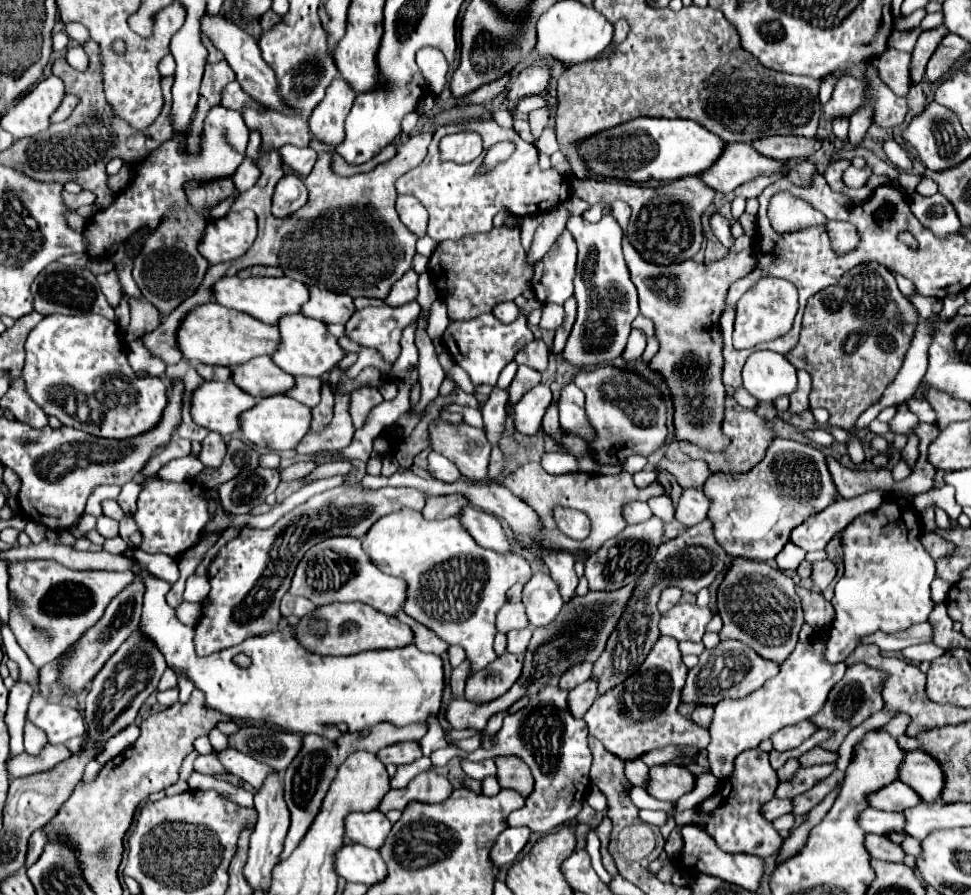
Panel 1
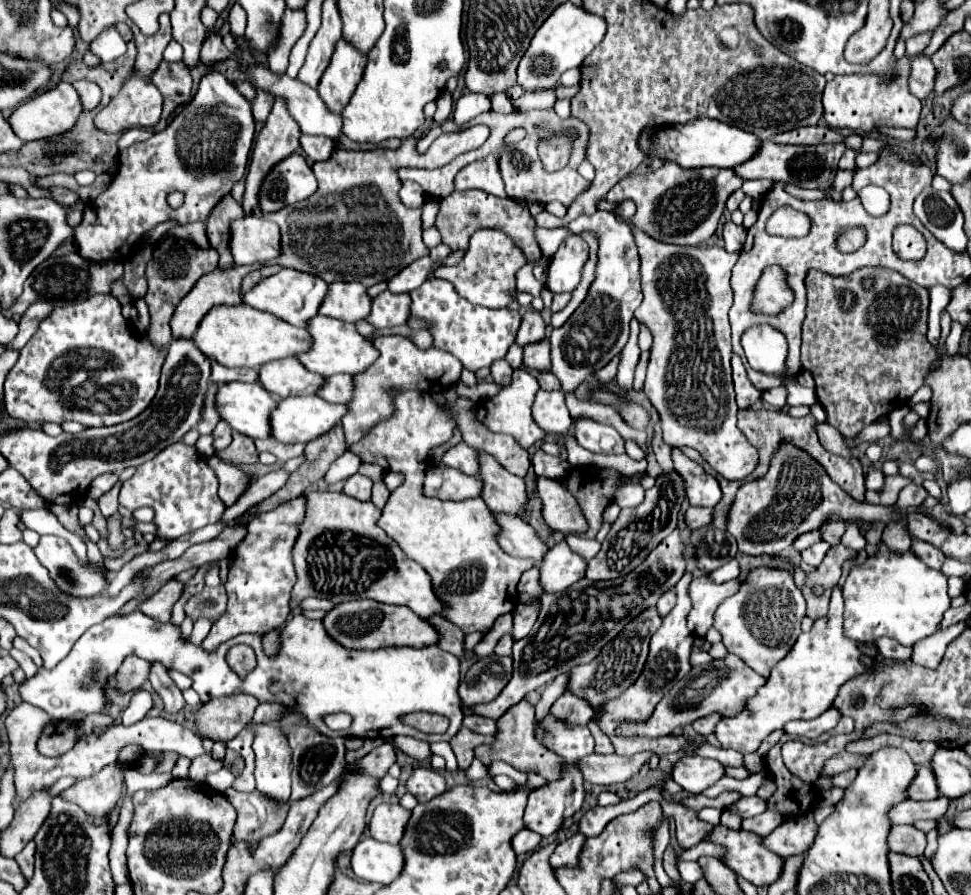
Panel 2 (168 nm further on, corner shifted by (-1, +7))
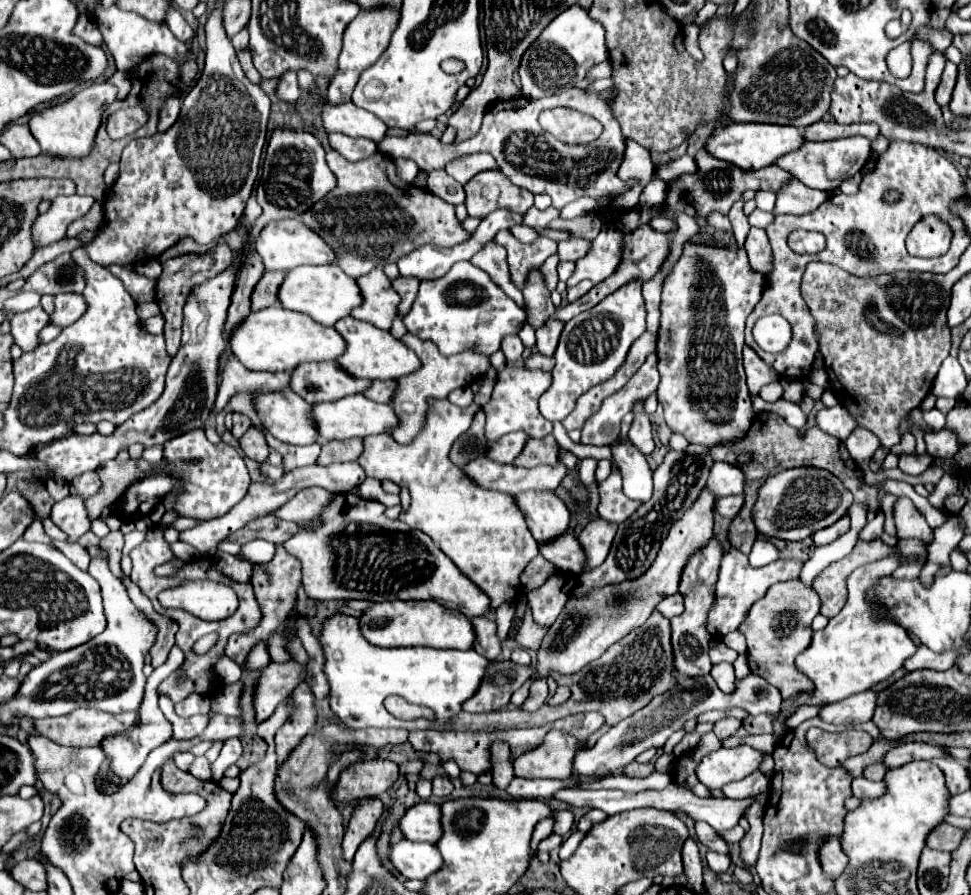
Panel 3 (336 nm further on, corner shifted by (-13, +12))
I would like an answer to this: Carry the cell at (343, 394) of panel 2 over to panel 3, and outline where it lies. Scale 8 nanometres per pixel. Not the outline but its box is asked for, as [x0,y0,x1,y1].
[363,380,395,404]

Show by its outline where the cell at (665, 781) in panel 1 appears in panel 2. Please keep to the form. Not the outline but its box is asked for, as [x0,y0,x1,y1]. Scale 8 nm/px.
[673,757,725,793]

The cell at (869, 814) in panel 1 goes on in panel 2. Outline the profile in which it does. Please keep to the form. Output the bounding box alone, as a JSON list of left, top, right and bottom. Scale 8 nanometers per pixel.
[889,797,951,825]

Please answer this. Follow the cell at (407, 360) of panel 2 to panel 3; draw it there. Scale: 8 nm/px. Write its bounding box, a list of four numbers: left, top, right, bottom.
[391,334,491,442]

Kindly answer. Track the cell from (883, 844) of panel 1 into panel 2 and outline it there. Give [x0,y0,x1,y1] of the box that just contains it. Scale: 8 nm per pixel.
[889,825,927,855]

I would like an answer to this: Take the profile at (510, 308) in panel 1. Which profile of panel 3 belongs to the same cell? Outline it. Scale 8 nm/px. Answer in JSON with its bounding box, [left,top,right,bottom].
[539,254,559,292]

